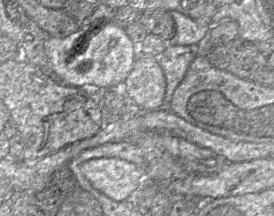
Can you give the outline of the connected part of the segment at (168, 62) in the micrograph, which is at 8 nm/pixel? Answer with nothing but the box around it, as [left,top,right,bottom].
[158,45,196,109]

